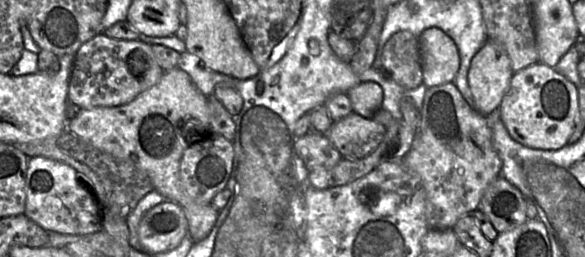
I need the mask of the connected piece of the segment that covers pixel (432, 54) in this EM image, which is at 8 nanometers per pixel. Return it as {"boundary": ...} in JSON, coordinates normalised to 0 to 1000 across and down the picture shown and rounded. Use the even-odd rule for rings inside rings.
{"boundary":[[[737,105],[716,140],[723,327],[732,339],[774,323],[786,222],[774,152],[757,117]]]}

